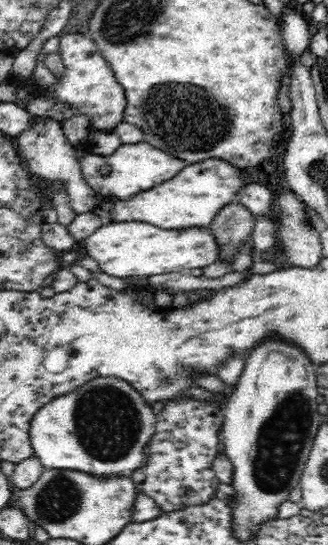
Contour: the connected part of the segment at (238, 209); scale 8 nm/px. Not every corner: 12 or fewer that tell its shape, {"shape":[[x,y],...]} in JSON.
{"shape":[[235,201],[210,222],[220,258],[234,260],[255,215]]}

